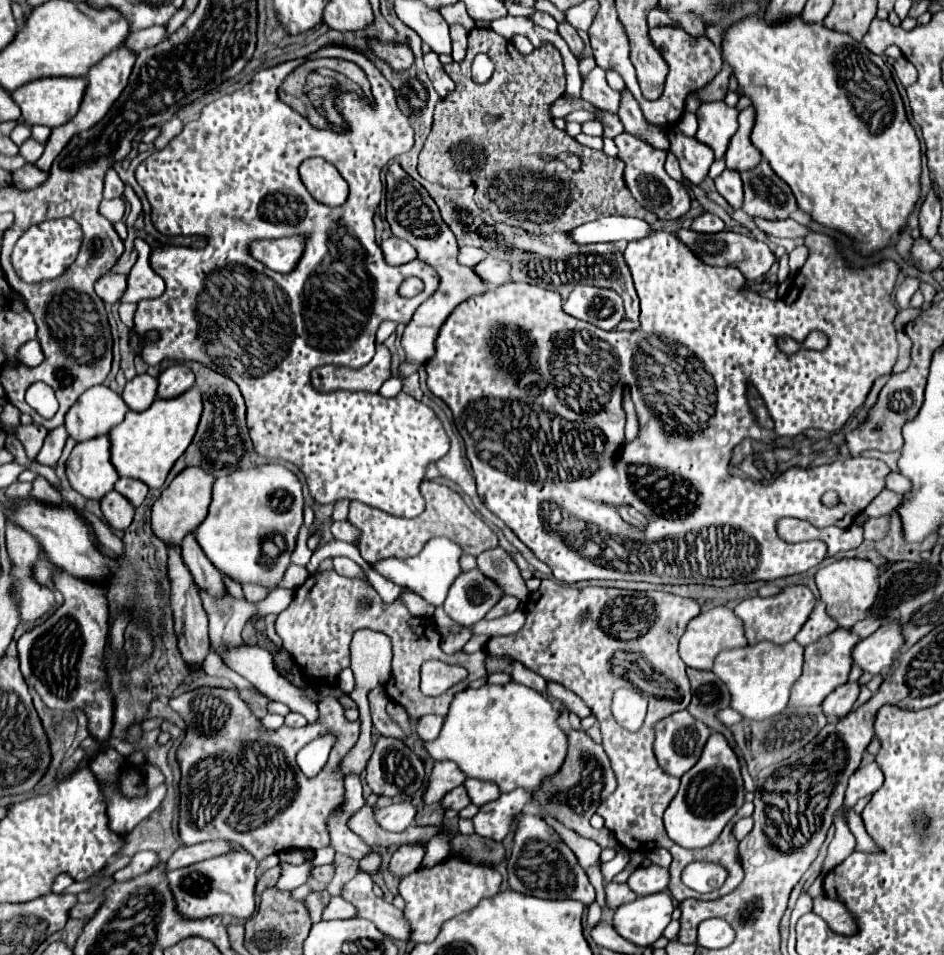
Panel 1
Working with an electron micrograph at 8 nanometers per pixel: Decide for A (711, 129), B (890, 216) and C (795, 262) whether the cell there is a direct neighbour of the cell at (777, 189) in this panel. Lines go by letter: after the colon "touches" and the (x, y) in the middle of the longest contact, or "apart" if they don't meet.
A: apart
B: touches (775, 172)
C: apart

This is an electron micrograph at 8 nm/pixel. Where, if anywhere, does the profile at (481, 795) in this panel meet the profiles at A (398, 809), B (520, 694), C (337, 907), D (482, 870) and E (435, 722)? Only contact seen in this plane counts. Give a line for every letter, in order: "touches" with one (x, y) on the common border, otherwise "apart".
A: apart
B: touches (486, 780)
C: apart
D: apart
E: apart

